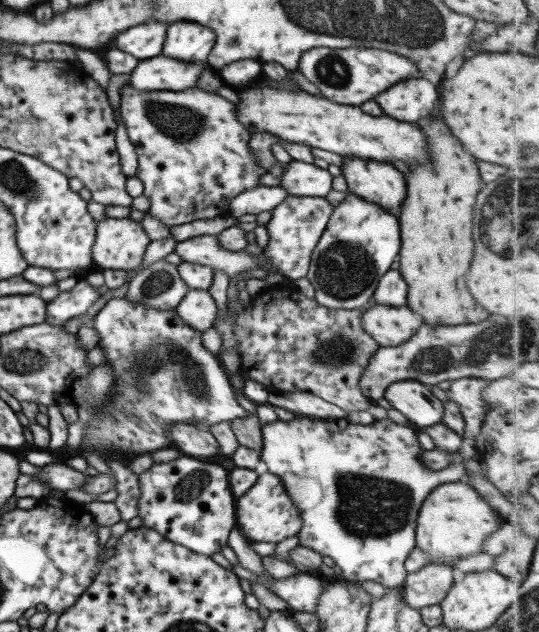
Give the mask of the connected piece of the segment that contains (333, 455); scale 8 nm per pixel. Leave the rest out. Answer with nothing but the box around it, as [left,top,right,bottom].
[261,418,466,588]

